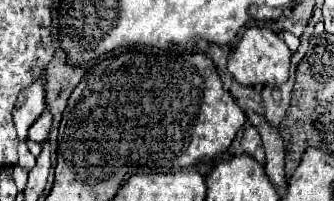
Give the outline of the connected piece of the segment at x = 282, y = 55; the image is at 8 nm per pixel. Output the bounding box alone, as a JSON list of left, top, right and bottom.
[228,26,292,86]

